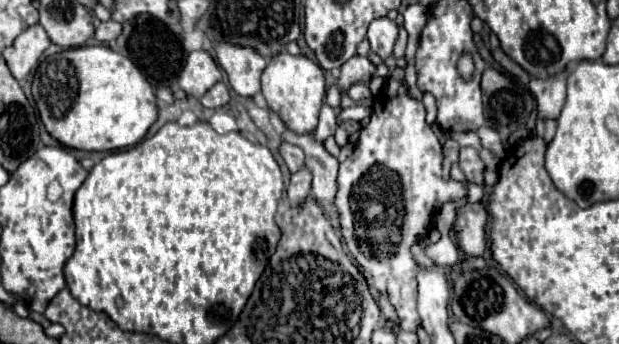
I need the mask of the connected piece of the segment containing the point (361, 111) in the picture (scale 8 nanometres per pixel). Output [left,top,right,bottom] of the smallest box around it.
[337,105,373,124]

